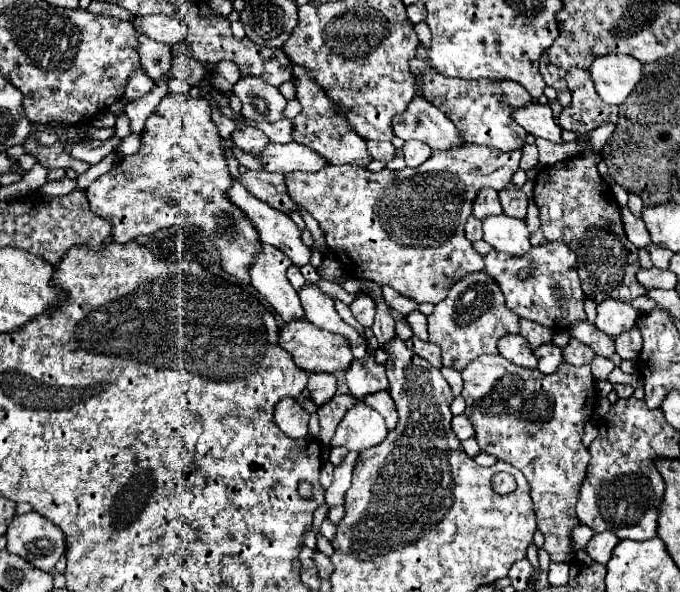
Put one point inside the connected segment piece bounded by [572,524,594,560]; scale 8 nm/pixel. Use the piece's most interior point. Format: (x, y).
(581, 534)

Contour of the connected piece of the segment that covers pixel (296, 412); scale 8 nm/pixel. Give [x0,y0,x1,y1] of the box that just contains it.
[274,398,308,438]

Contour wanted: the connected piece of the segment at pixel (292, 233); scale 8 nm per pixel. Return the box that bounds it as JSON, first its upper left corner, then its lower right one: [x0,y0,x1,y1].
[228,182,312,266]

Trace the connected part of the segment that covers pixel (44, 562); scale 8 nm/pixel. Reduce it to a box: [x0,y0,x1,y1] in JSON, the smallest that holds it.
[6,512,64,572]

